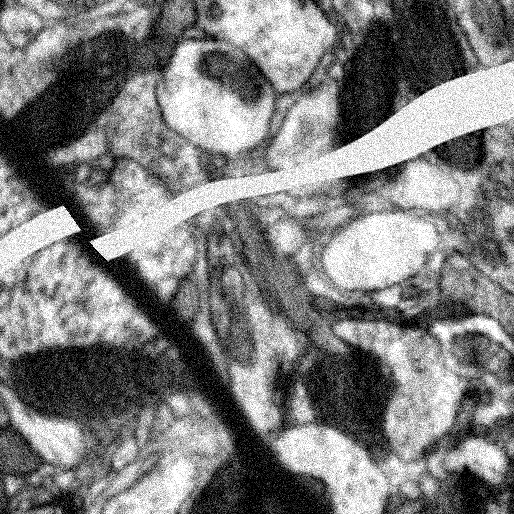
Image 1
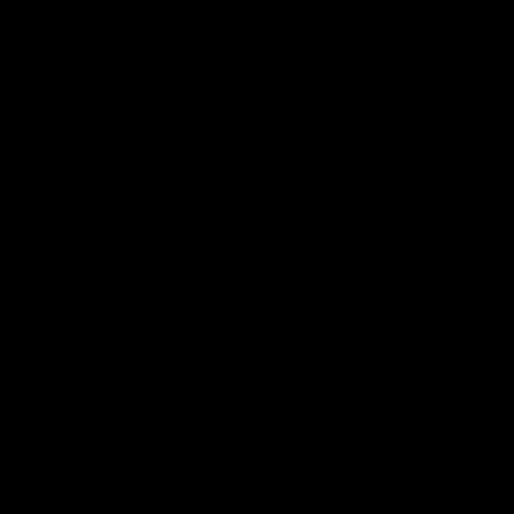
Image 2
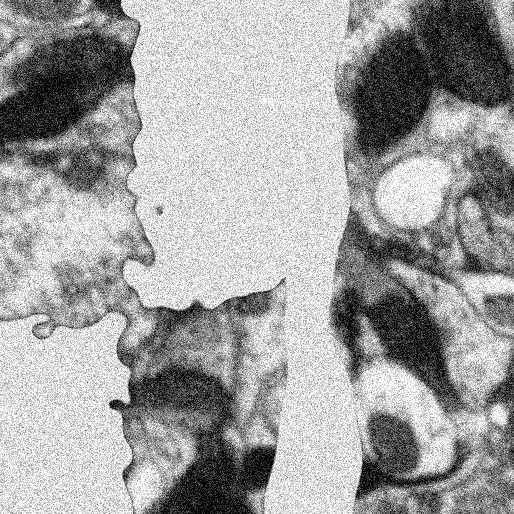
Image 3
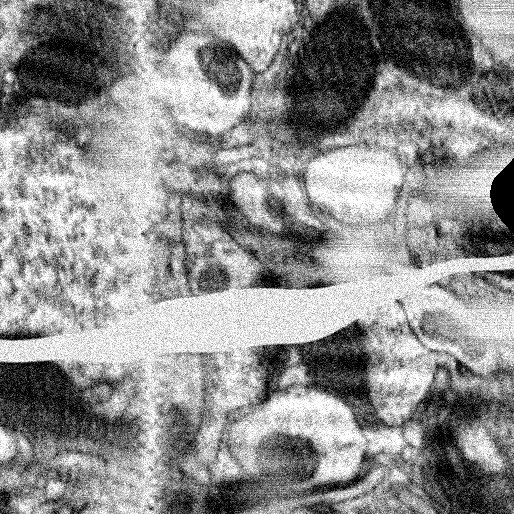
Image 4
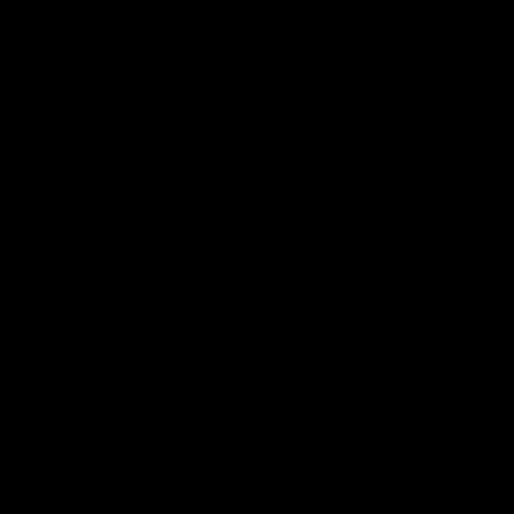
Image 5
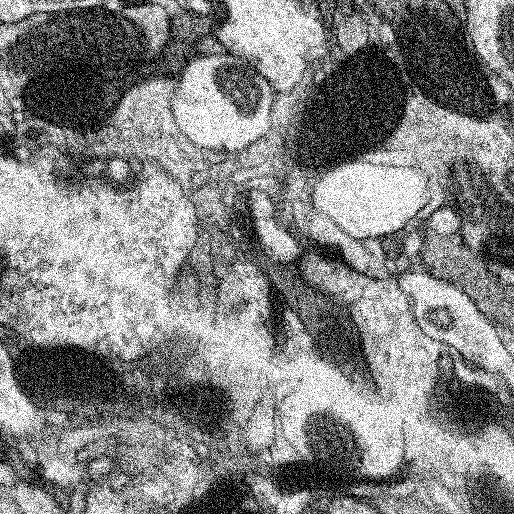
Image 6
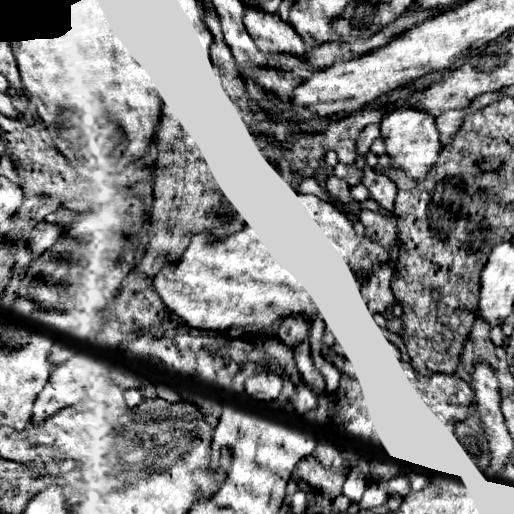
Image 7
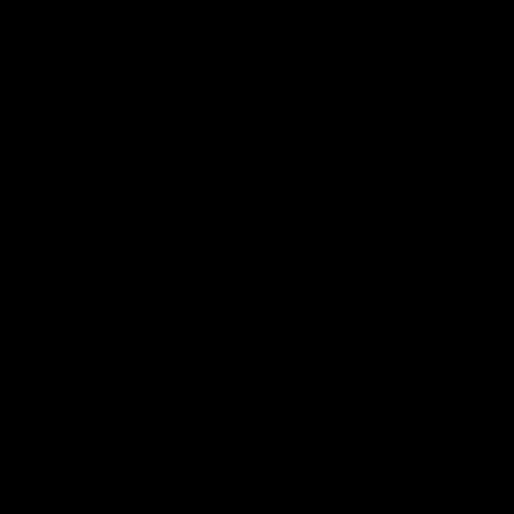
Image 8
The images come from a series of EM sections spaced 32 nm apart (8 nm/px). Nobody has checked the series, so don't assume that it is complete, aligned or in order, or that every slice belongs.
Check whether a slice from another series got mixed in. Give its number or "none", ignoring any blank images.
7

